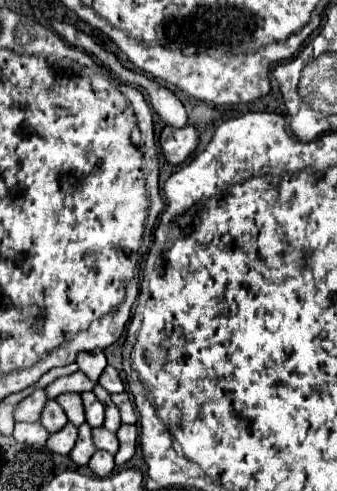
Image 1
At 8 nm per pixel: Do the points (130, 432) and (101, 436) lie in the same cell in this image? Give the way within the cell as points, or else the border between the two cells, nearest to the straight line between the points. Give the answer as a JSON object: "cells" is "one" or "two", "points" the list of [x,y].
{"cells":"two","points":[[114,455],[119,448],[118,437],[115,435],[115,433]]}

